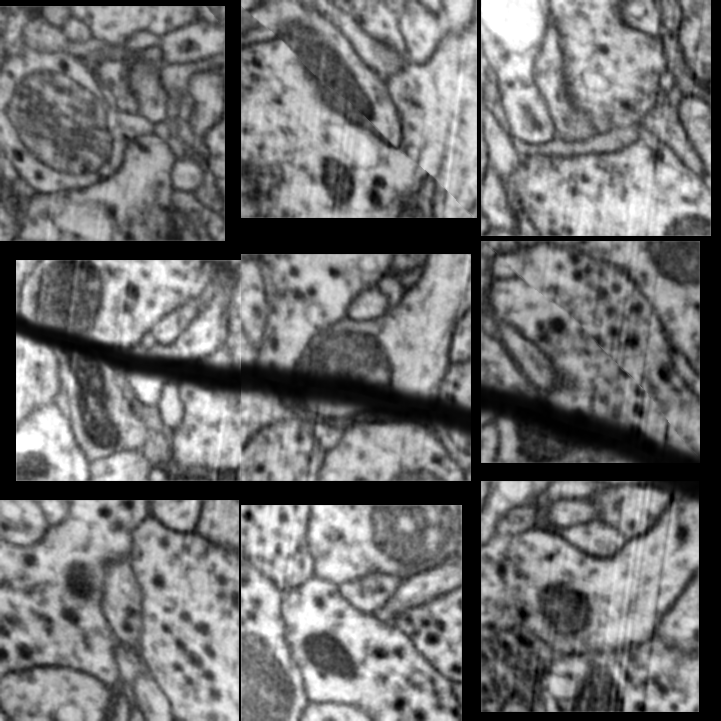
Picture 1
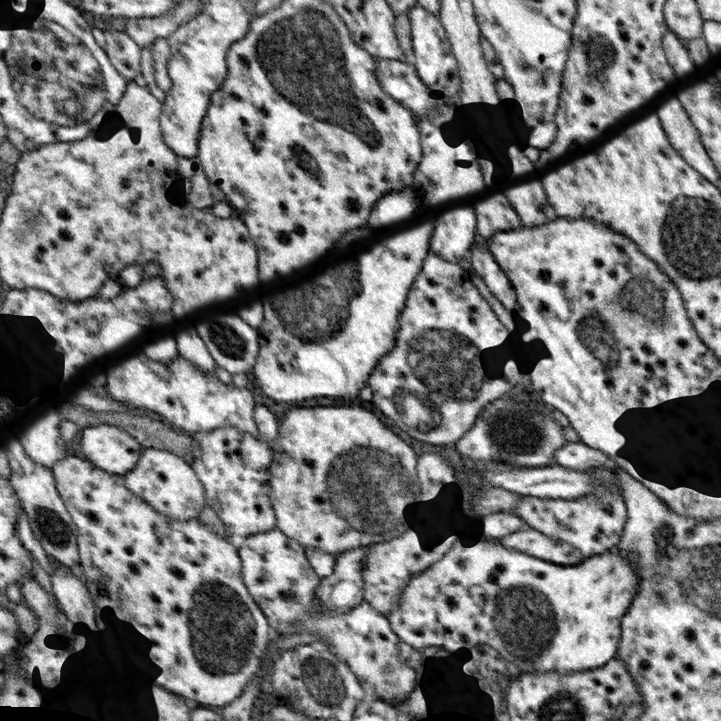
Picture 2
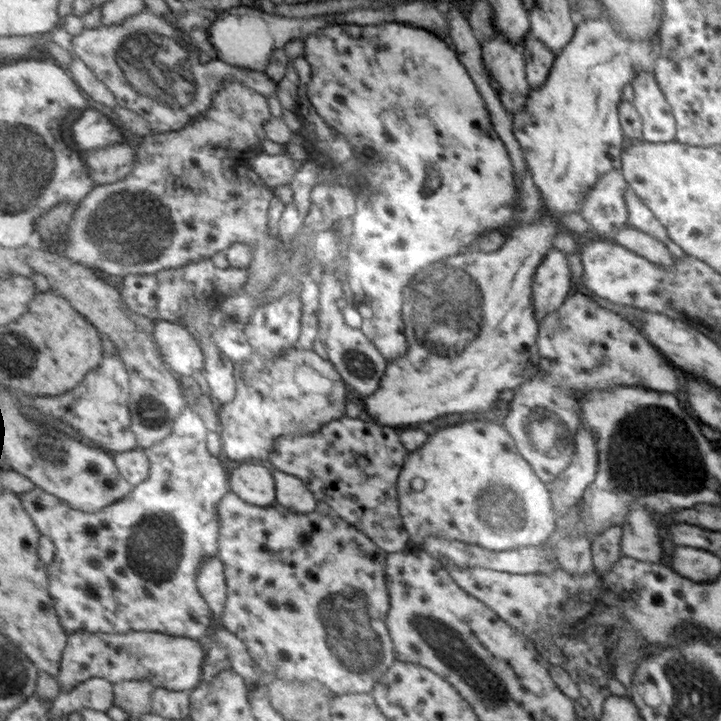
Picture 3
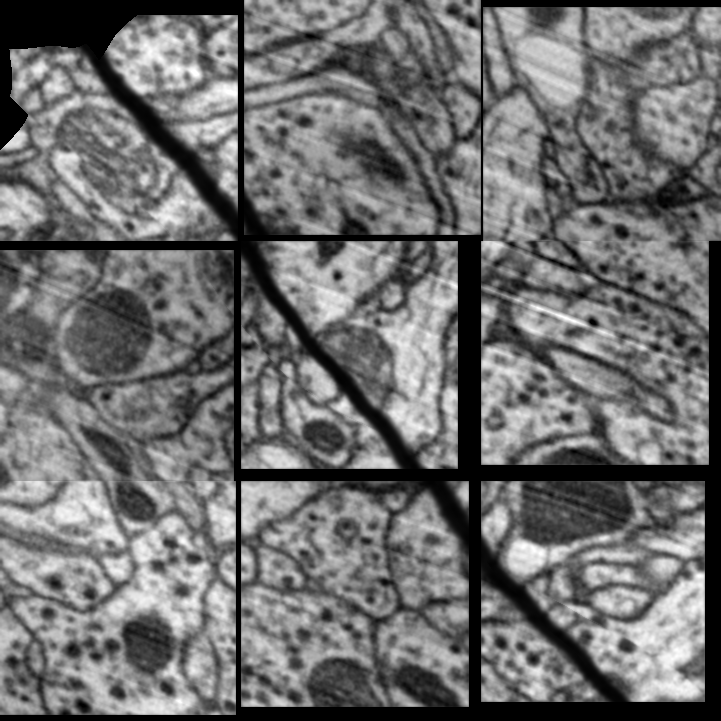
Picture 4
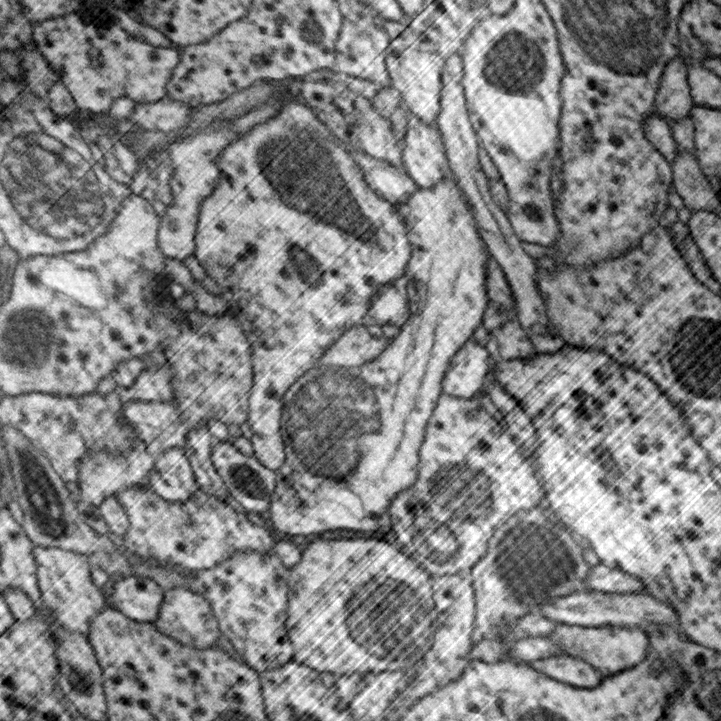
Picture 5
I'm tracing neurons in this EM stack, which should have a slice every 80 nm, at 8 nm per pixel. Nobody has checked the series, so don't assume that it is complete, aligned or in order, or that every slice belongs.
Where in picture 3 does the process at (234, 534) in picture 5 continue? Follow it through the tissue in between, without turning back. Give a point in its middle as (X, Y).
(295, 394)

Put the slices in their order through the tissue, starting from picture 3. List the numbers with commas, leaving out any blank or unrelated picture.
3, 4, 1, 5, 2

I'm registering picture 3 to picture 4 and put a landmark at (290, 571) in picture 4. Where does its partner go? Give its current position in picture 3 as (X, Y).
(304, 497)

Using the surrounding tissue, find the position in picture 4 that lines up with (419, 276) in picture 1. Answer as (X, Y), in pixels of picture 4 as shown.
(418, 271)

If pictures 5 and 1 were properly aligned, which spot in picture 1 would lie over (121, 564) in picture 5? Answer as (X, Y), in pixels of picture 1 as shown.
(176, 465)

